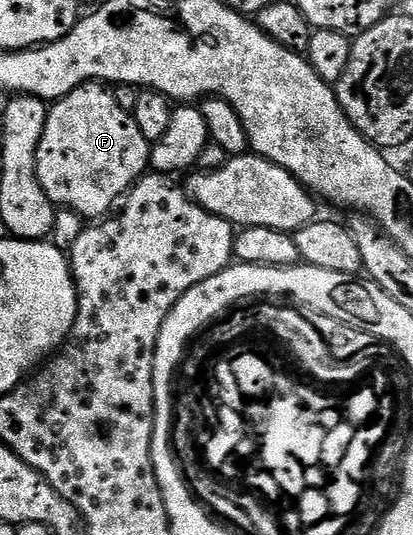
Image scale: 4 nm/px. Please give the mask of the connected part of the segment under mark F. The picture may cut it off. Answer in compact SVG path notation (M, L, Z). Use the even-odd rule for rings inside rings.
M103 84L78 86L58 99L48 109L44 135L36 150L36 176L49 200L87 218L83 220L110 215L111 205L148 173L151 160L152 143L141 136L130 109L106 89L110 90Z

